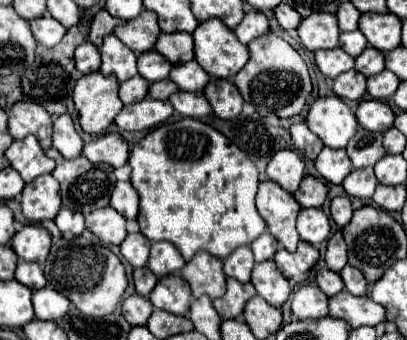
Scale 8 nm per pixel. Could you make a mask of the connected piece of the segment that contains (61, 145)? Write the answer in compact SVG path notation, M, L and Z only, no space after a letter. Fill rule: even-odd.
M68 114L54 118L54 132L52 132L52 148L56 148L66 158L76 158L82 154L82 138L74 128L74 122Z

